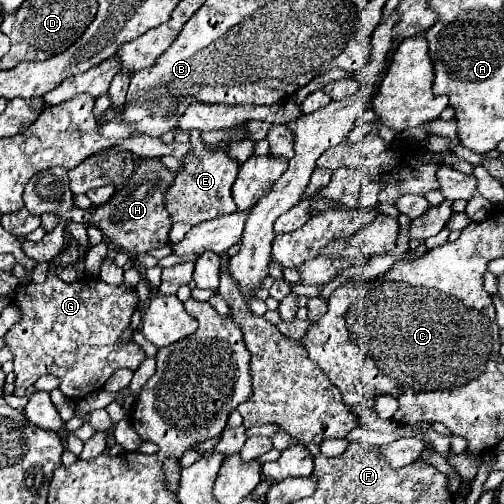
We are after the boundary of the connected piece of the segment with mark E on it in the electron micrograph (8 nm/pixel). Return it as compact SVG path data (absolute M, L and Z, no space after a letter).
M190 130L190 152L180 158L182 168L174 172L174 182L166 190L166 210L172 218L172 230L168 234L170 244L180 242L192 226L198 226L204 220L212 220L220 214L232 214L236 212L236 204L232 200L232 184L238 174L238 162L228 156L228 148L212 148L202 140L200 130Z

